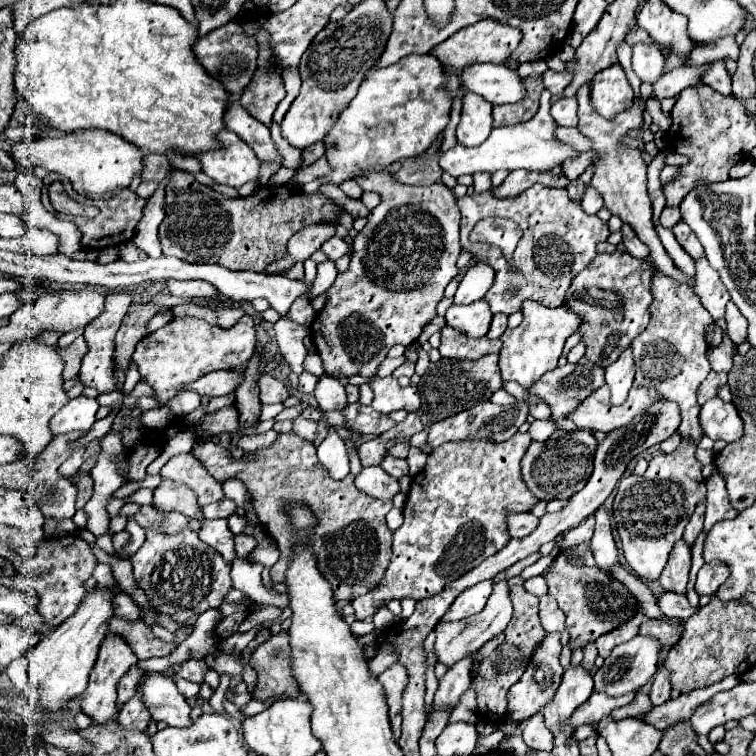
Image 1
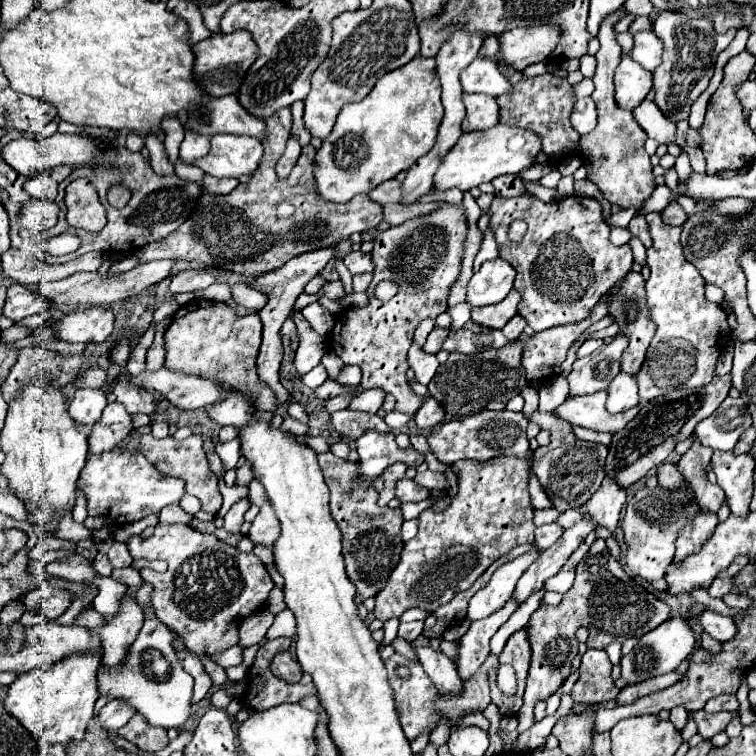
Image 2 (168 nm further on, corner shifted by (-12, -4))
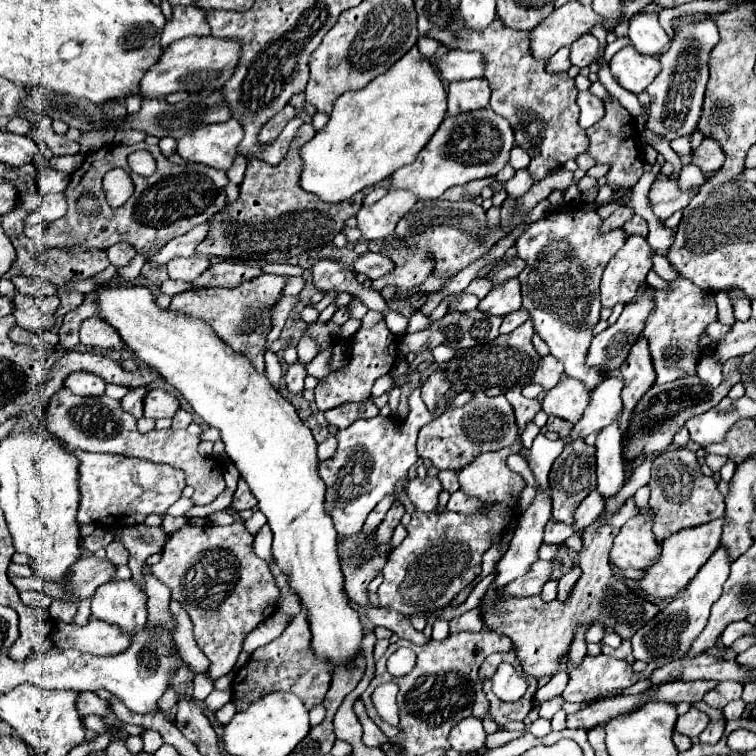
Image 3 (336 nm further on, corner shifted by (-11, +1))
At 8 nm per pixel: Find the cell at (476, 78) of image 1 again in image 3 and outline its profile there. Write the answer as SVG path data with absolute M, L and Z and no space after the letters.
M449 50L437 60L437 68L441 76L449 82L483 78L485 60L479 52L463 52L463 50Z

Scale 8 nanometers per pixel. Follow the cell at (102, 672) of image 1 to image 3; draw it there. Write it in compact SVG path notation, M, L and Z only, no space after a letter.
M133 580L107 582L97 588L91 600L91 614L97 620L119 626L119 630L133 634L147 622L147 596Z

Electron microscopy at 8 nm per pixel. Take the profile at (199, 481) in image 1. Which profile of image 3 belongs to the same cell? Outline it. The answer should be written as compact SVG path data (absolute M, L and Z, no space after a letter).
M63 388L57 392L49 408L45 410L45 418L41 420L41 426L51 432L51 436L57 436L63 440L71 450L87 450L87 452L107 452L107 454L121 454L121 456L135 456L143 458L149 462L159 462L159 464L169 464L173 468L179 468L185 472L185 482L195 488L195 494L191 500L195 504L211 504L223 490L223 472L213 458L203 458L197 452L199 446L199 436L189 434L187 430L151 430L147 434L141 434L137 430L137 419L131 414L121 410L119 400L111 400L105 394L97 398L85 398L85 396L75 396Z

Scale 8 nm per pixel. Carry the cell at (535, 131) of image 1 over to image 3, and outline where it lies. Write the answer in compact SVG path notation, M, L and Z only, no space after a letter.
M491 108L445 118L429 144L419 152L417 160L393 174L393 188L409 188L417 198L423 200L439 198L451 186L495 176L509 162L513 146L515 138L509 122L497 116Z

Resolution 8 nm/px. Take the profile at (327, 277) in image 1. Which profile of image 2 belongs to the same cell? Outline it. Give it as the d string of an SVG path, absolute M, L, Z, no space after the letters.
M312 303L304 307L302 315L312 325L312 329L316 329L320 335L328 335L334 327L334 317L320 303Z

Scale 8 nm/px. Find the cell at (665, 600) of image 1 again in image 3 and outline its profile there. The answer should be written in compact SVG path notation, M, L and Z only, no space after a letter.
M745 620L731 622L731 624L727 624L727 628L723 630L721 640L723 640L725 646L731 646L737 638L741 638L741 636L745 636L745 634L751 634L751 632L753 632L753 626L751 626L749 622L745 622Z

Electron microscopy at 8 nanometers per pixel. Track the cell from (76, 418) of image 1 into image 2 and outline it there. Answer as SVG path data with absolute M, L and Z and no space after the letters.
M78 389L70 401L68 413L82 425L94 425L100 421L106 407L106 393L100 389Z

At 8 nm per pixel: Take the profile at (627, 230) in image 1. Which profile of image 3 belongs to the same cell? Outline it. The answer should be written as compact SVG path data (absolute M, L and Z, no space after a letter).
M633 216L631 220L627 220L627 224L623 226L623 230L627 234L639 234L639 236L647 236L647 222L641 216Z

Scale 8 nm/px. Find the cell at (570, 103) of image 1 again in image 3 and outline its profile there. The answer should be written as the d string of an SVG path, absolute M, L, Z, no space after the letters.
M579 92L579 108L581 108L581 116L579 116L579 126L581 128L589 128L593 126L595 122L599 122L605 114L605 108L603 108L603 100L593 96L591 92Z

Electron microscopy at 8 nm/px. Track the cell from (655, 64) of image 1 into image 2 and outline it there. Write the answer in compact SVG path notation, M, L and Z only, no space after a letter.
M652 29L634 33L634 49L630 55L644 69L654 71L662 59L662 39Z

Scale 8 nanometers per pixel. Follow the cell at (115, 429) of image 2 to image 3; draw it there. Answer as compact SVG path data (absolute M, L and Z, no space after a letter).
M137 388L137 390L131 390L123 400L123 410L125 412L131 412L135 418L141 418L143 416L143 396L149 388Z

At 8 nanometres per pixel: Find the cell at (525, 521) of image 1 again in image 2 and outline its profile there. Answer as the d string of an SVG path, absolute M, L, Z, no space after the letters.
M550 523L550 525L542 525L542 527L538 527L536 529L536 547L540 549L540 551L544 551L544 549L548 549L550 545L554 545L560 537L562 537L562 533L564 533L564 529L558 525L558 523Z

